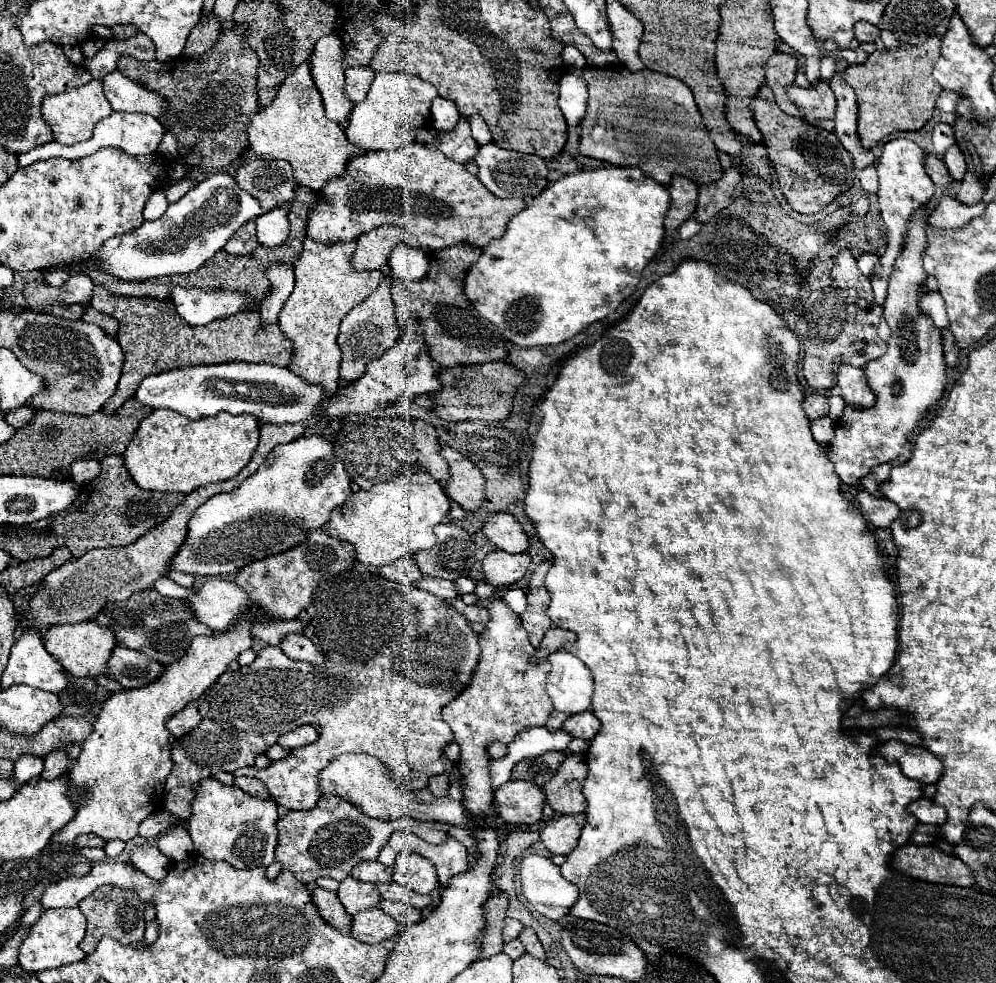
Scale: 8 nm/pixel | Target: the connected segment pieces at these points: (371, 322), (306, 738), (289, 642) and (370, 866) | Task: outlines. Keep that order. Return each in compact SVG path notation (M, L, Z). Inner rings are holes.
M387 273L385 279L379 283L379 287L363 303L355 305L341 321L341 331L339 331L337 341L343 351L339 371L341 371L341 379L345 379L345 381L359 379L363 375L367 361L381 357L387 349L391 349L397 343L399 323L397 323L395 305L391 299L391 283L393 283L393 277L391 277L391 273Z
M301 725L297 729L293 729L291 733L285 733L283 737L279 737L279 745L283 749L299 749L299 747L305 747L305 745L311 745L313 741L317 739L317 731L311 727L311 725Z
M291 633L287 635L281 645L283 653L289 659L299 659L299 661L307 661L313 665L323 665L325 663L325 655L313 645L311 639L307 639L303 633Z
M361 861L355 865L349 873L353 879L359 881L369 881L369 883L391 883L393 879L393 869L387 865L381 865L379 861Z

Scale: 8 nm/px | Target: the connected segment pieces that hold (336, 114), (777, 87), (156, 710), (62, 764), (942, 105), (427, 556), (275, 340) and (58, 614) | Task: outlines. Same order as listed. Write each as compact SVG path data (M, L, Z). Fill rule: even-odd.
M331 33L321 37L311 55L311 75L323 97L327 117L341 127L347 125L353 103L345 97L345 47L341 39Z
M775 53L767 65L765 65L765 77L767 85L771 87L775 101L781 111L793 117L803 117L801 109L795 107L795 103L787 97L787 87L795 81L795 69L797 69L797 59L787 53Z
M241 619L235 629L227 633L213 633L211 637L195 637L187 657L165 667L161 681L143 689L113 693L99 711L93 733L83 741L83 751L69 771L71 783L85 789L83 801L77 803L77 815L51 839L51 845L73 845L81 833L95 833L109 839L129 841L137 835L139 823L163 807L163 785L171 773L173 761L169 757L169 733L165 721L177 711L197 701L227 665L245 649L253 647L249 621Z
M61 745L59 749L55 749L53 753L49 753L45 757L45 769L43 769L41 777L43 779L55 779L55 777L67 773L69 767L71 767L71 761L67 757L67 747Z
M941 91L937 99L937 109L941 113L943 123L955 123L955 119L959 117L957 103L959 103L959 95L955 91Z
M441 523L435 527L437 543L429 551L419 551L415 563L423 575L459 579L461 575L469 577L475 565L477 547L469 533L463 527L453 523Z
M101 285L93 289L91 307L95 311L107 313L119 321L119 335L117 341L123 347L125 361L123 373L117 383L115 395L103 407L105 413L113 413L119 409L123 401L131 399L137 385L149 377L171 369L181 367L195 367L195 365L215 365L215 363L231 363L231 361L245 361L245 363L273 363L279 367L289 367L293 357L293 343L283 335L277 323L261 323L259 313L255 311L239 311L231 317L217 319L215 323L193 327L181 321L175 305L169 299L153 299L153 297L115 297L107 293Z
M261 425L259 447L255 449L249 465L243 467L239 471L239 475L235 475L233 479L223 481L223 483L211 483L211 485L195 489L193 493L187 495L187 499L179 505L179 509L175 509L175 513L171 513L171 517L167 521L163 521L163 525L157 525L155 529L151 529L151 533L145 533L143 537L139 537L139 541L135 541L127 547L119 547L119 549L111 549L111 547L93 549L93 551L85 553L83 557L71 559L65 565L61 565L59 569L47 573L47 577L41 579L41 589L29 597L27 609L21 615L15 615L19 625L23 629L35 629L35 631L43 633L53 625L91 621L97 617L97 613L107 603L127 601L133 593L153 587L155 581L167 573L171 559L175 557L179 547L185 543L187 523L193 517L195 509L217 493L227 493L227 491L237 489L249 475L253 475L257 471L257 467L267 459L267 455L271 453L271 449L275 445L295 441L297 437L303 435L303 431L307 427L309 425Z

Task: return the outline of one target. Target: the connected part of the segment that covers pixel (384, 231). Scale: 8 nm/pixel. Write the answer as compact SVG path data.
M383 225L369 233L357 237L357 249L353 257L355 269L383 269L391 249L397 243L407 243L409 247L419 247L419 241L413 233L397 225Z

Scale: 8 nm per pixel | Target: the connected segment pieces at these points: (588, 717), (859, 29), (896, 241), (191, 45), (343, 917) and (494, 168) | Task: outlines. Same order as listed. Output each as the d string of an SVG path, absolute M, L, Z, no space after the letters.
M583 711L583 713L577 713L577 715L571 715L565 723L563 723L563 731L569 733L571 737L575 739L585 739L585 741L591 741L597 731L599 731L599 719L593 717L591 711Z
M859 21L855 25L855 39L859 43L879 43L879 29L871 23L865 23L865 21Z
M891 139L883 145L883 153L877 161L877 171L879 171L879 191L877 191L877 199L879 199L879 211L881 211L881 219L887 225L889 233L887 233L887 251L885 255L879 259L879 265L875 267L875 271L871 273L871 285L875 291L875 301L881 305L887 297L887 281L891 277L891 271L895 267L895 259L901 253L901 239L907 233L907 223L913 215L913 211L917 211L921 205L927 205L935 193L935 185L933 181L927 177L925 167L923 167L923 159L925 153L921 151L921 147L909 139Z
M203 13L199 23L193 27L193 31L187 37L183 55L195 57L205 53L207 49L211 49L211 45L215 45L219 35L221 35L221 21L213 13Z
M313 889L311 893L313 897L313 903L317 905L319 909L319 915L329 923L333 925L337 931L341 931L343 935L347 935L351 931L351 923L353 923L353 917L345 911L345 907L341 905L339 897L331 891L323 891L323 889Z
M471 115L469 119L473 137L477 143L488 143L481 145L475 163L479 167L479 181L497 197L521 197L521 199L533 199L547 187L547 165L539 155L527 155L521 151L507 151L491 142L491 131L481 115Z

